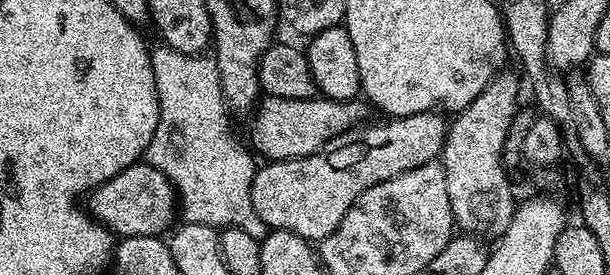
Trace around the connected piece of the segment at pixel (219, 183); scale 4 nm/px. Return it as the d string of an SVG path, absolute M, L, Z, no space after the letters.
M167 50L165 54L153 56L158 124L152 141L146 146L145 162L172 184L180 209L182 205L182 223L203 223L215 229L225 225L240 227L260 241L265 239L267 225L260 221L250 200L255 156L245 155L222 136L222 118L228 103L217 70L213 66L205 67L198 63L202 61L179 51Z

